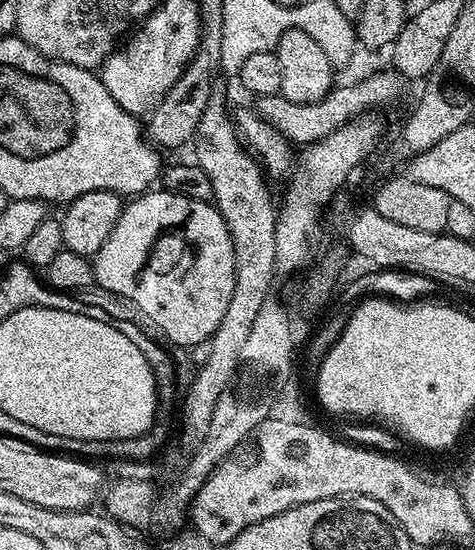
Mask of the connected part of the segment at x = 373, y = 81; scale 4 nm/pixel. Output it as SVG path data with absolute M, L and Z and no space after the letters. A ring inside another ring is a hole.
M386 68L380 74L371 74L352 86L336 85L320 102L313 104L293 104L293 100L285 100L281 93L265 96L254 103L253 109L266 126L271 127L295 148L306 148L314 142L325 140L337 128L355 118L364 117L368 112L379 112L382 106L391 106L403 94L405 79L394 68Z

